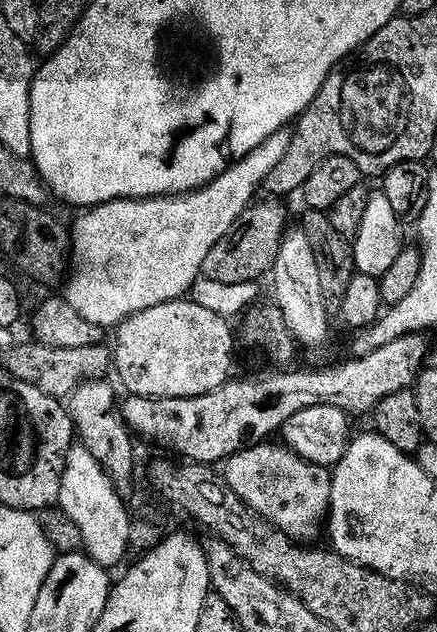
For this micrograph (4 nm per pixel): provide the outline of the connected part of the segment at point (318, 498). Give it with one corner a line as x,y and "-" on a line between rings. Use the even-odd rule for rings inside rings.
275,440
262,442
259,446
250,446
241,452
237,452
225,463
225,481
233,492
247,507
265,521
270,522
285,536
299,544
311,544
318,534
331,509
331,476
332,471
325,466
318,466
291,450
286,444
280,444

